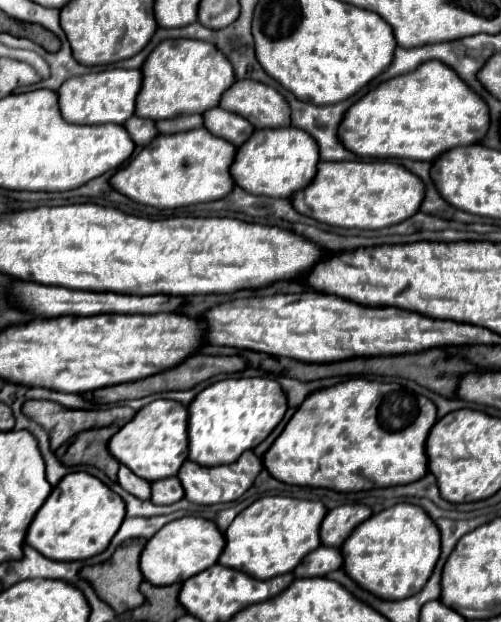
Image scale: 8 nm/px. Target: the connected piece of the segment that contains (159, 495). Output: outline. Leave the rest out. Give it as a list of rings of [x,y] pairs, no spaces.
[[[167,477],[167,479],[159,479],[151,483],[151,501],[155,505],[171,505],[183,497],[185,493],[177,477]]]

